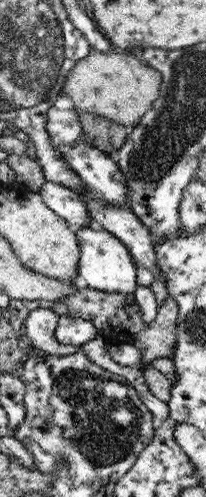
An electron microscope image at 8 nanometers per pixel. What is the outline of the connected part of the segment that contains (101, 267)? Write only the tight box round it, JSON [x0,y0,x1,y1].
[76,227,138,295]

